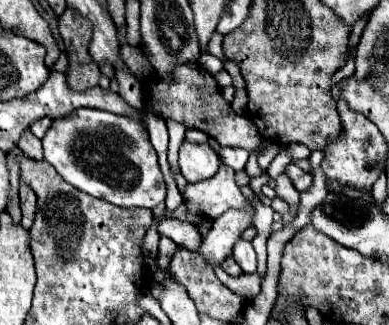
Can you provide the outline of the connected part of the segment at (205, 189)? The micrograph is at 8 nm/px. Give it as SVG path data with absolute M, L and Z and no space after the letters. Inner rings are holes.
M221 165L215 177L201 181L197 185L187 185L185 187L185 201L197 203L203 209L203 213L211 219L223 215L229 209L247 211L253 217L255 209L239 191L233 175L235 175L233 169L227 169L227 165Z

